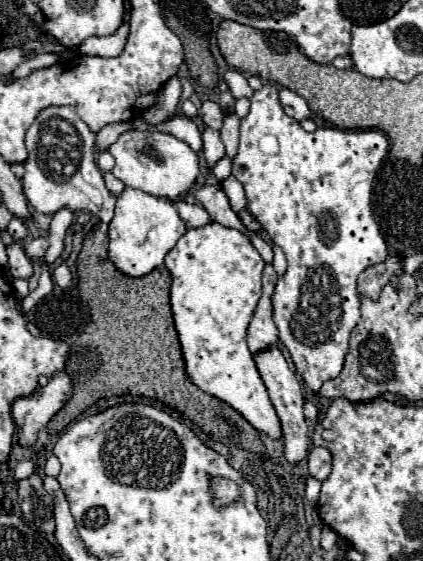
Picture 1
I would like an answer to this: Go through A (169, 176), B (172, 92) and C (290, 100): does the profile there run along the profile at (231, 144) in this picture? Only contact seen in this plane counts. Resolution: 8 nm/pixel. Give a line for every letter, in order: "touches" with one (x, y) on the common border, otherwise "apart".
A: apart
B: apart
C: apart

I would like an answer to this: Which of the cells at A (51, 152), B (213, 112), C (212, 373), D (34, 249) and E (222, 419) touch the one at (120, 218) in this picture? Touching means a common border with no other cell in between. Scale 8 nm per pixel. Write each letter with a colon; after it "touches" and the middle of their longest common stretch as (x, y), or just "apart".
A: touches (114, 210)
B: apart
C: touches (173, 246)
D: apart
E: touches (119, 269)

